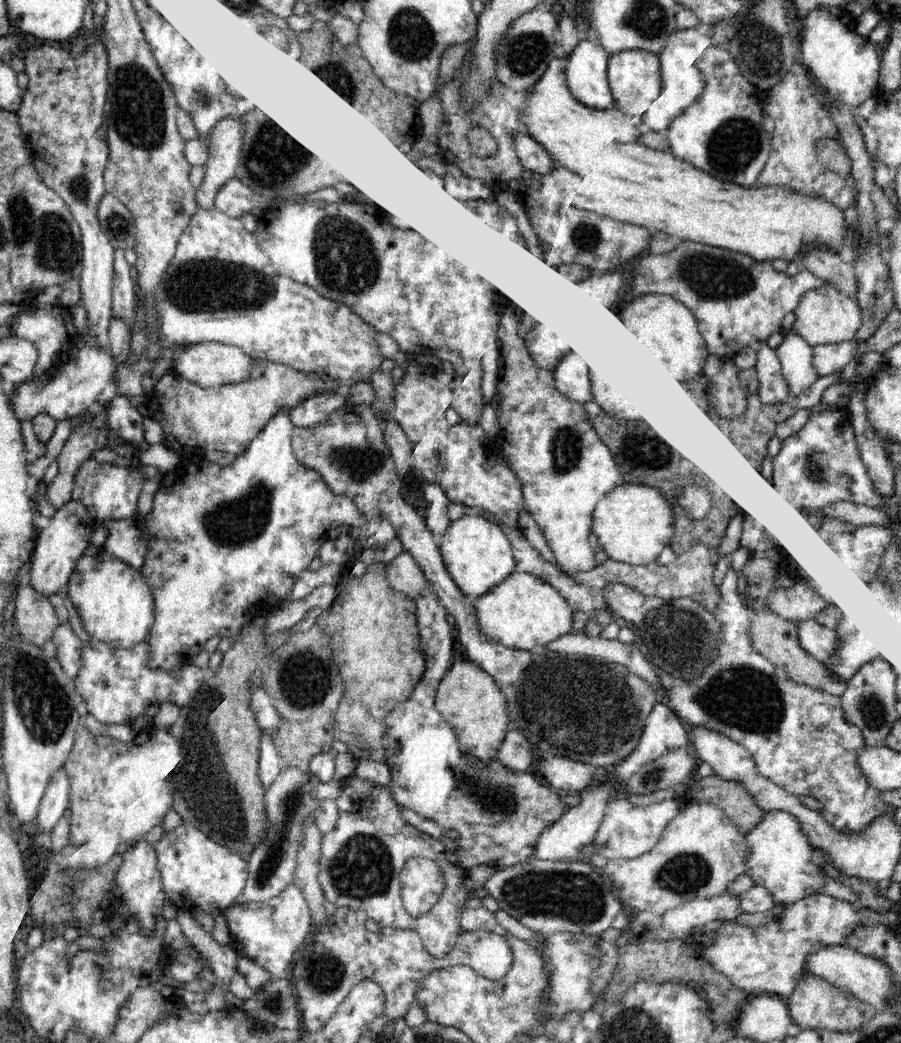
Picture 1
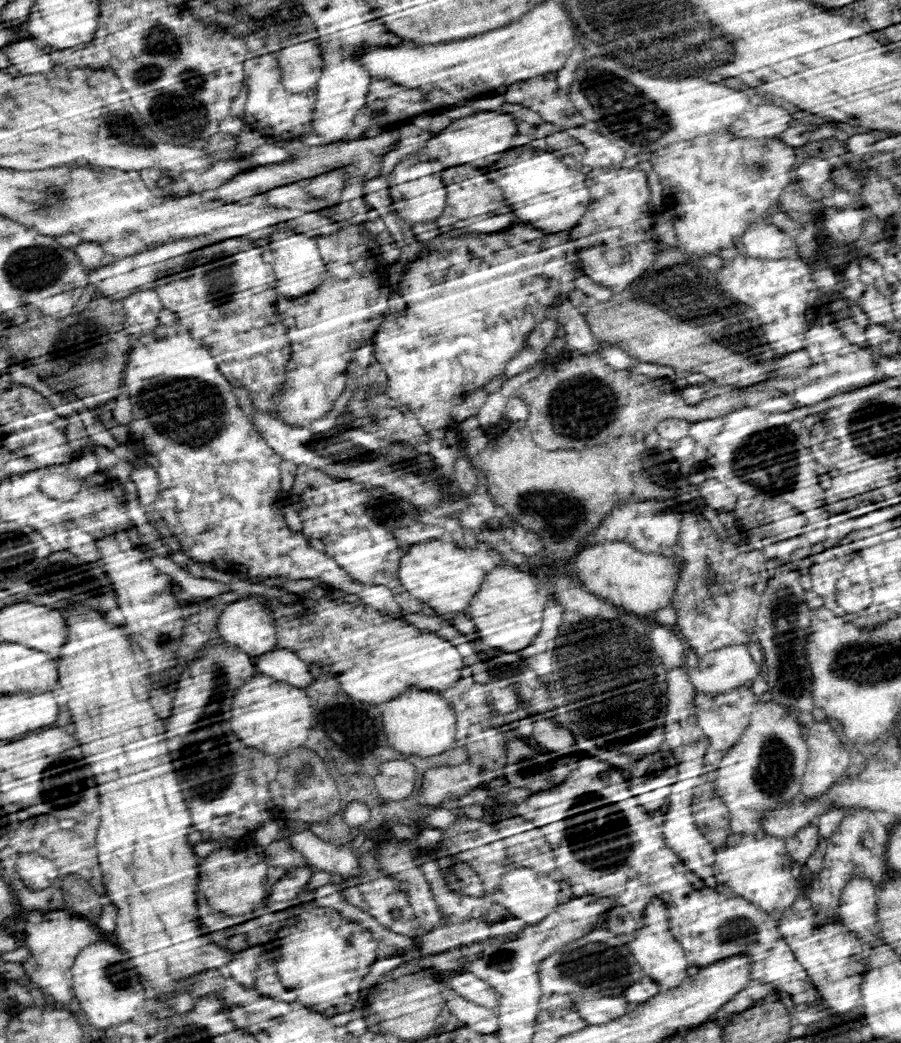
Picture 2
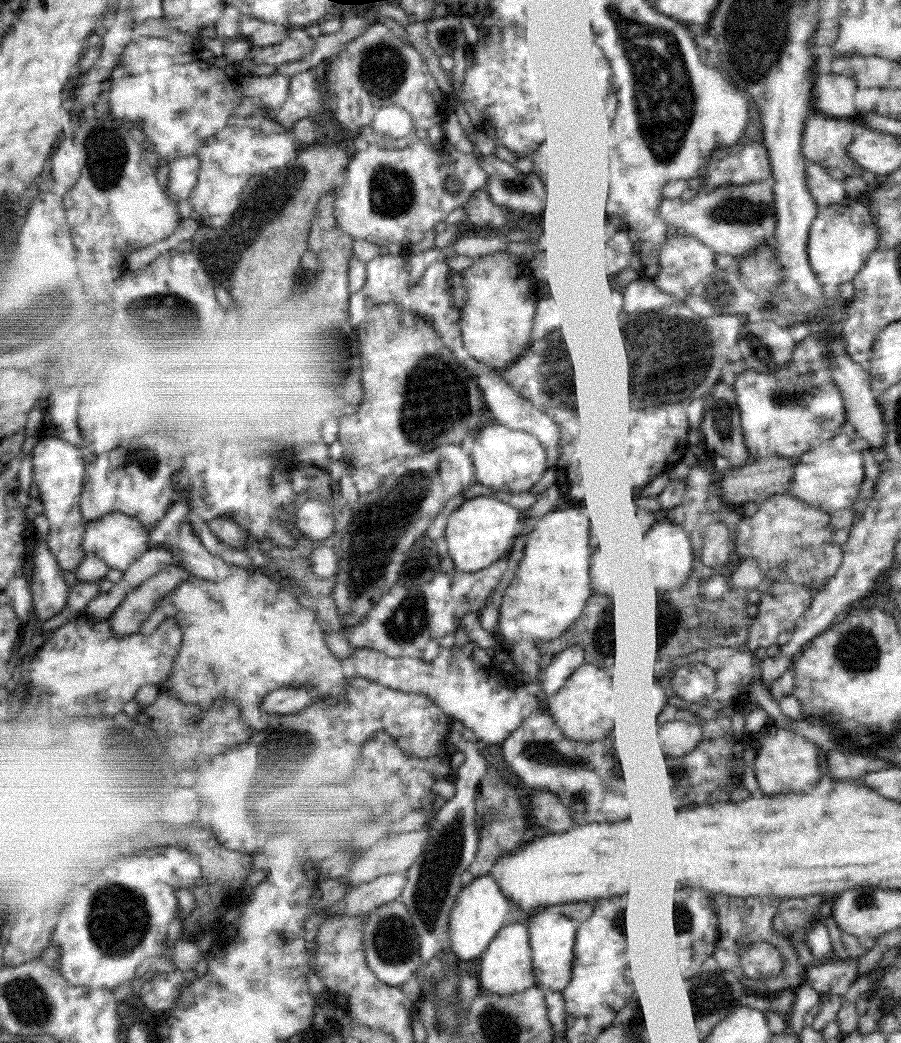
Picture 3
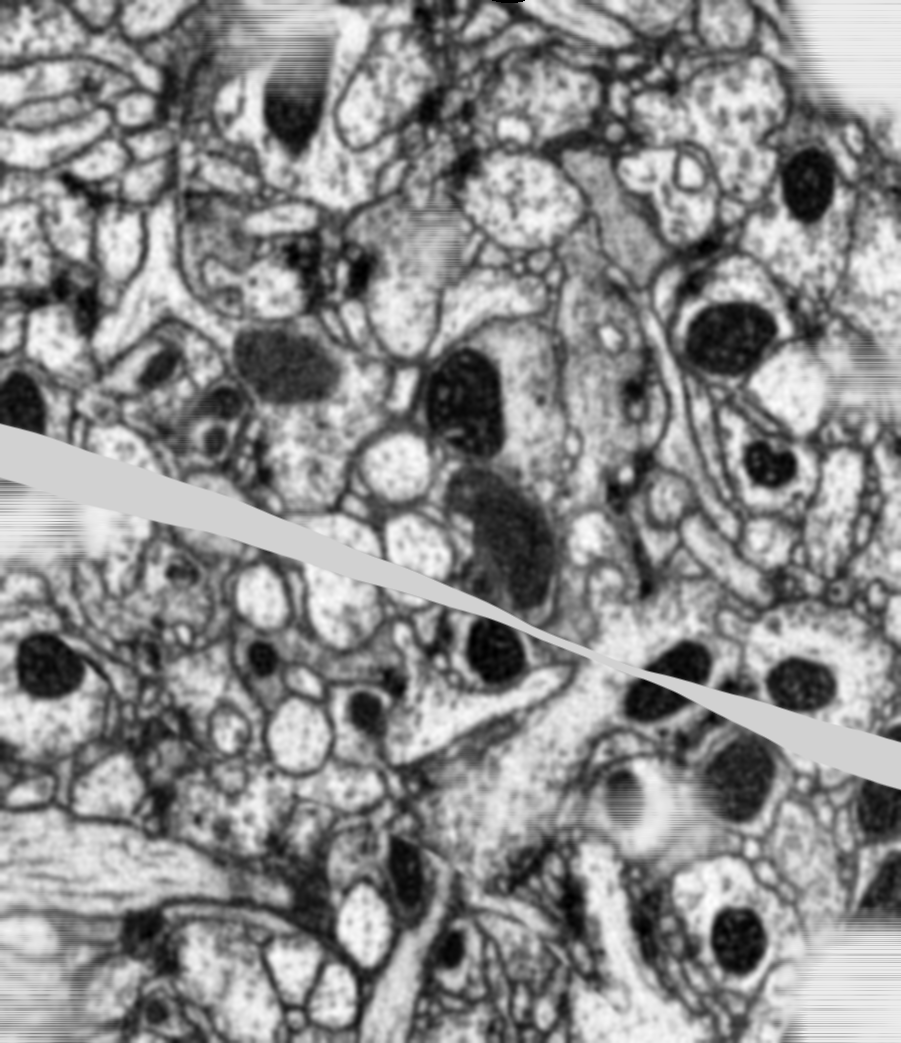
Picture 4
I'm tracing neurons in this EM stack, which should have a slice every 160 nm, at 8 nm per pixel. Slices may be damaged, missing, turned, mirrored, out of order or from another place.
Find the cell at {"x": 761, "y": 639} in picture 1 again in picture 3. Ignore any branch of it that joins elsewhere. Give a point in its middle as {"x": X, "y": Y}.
{"x": 755, "y": 482}

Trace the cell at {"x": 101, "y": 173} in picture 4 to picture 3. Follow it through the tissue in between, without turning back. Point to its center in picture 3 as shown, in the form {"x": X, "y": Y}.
{"x": 879, "y": 152}

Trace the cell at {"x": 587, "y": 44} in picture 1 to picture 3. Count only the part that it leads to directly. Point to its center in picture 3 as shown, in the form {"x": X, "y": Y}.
{"x": 480, "y": 908}

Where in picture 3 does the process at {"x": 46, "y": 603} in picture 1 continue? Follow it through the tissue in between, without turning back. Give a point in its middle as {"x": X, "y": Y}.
{"x": 16, "y": 393}

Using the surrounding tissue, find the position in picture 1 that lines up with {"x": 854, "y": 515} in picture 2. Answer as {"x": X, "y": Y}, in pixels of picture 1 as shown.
{"x": 408, "y": 953}

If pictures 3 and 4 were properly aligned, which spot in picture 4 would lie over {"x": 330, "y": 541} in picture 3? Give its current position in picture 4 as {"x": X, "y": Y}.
{"x": 569, "y": 560}

